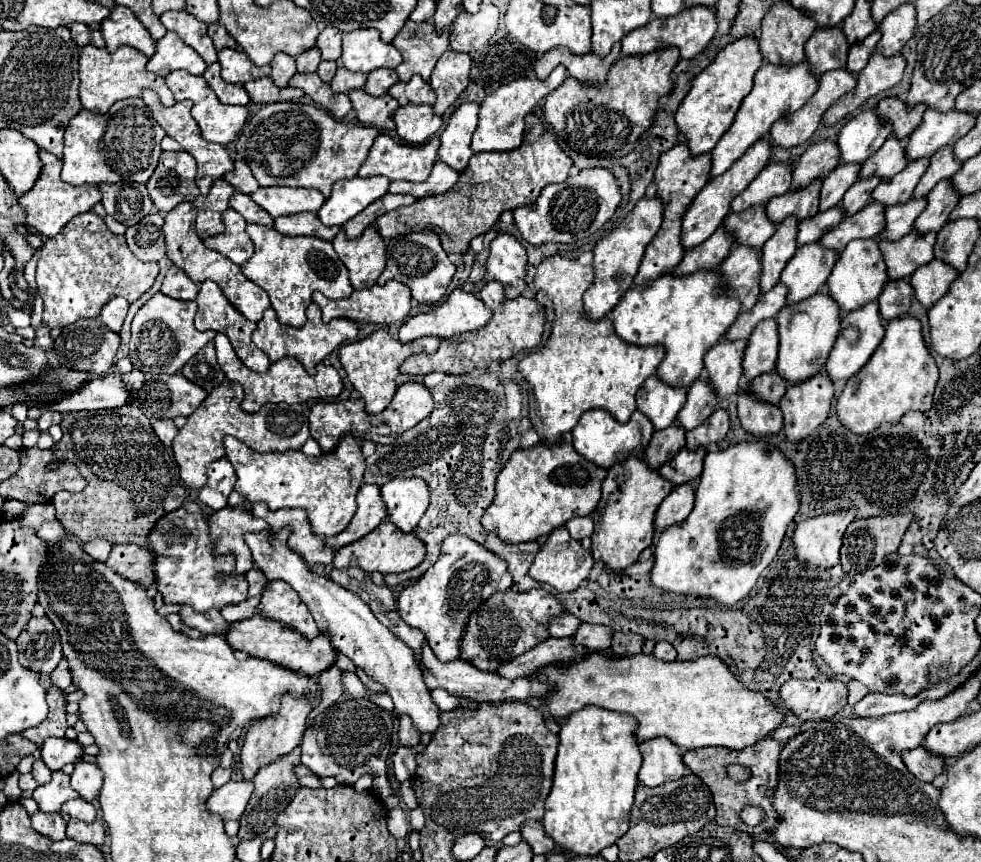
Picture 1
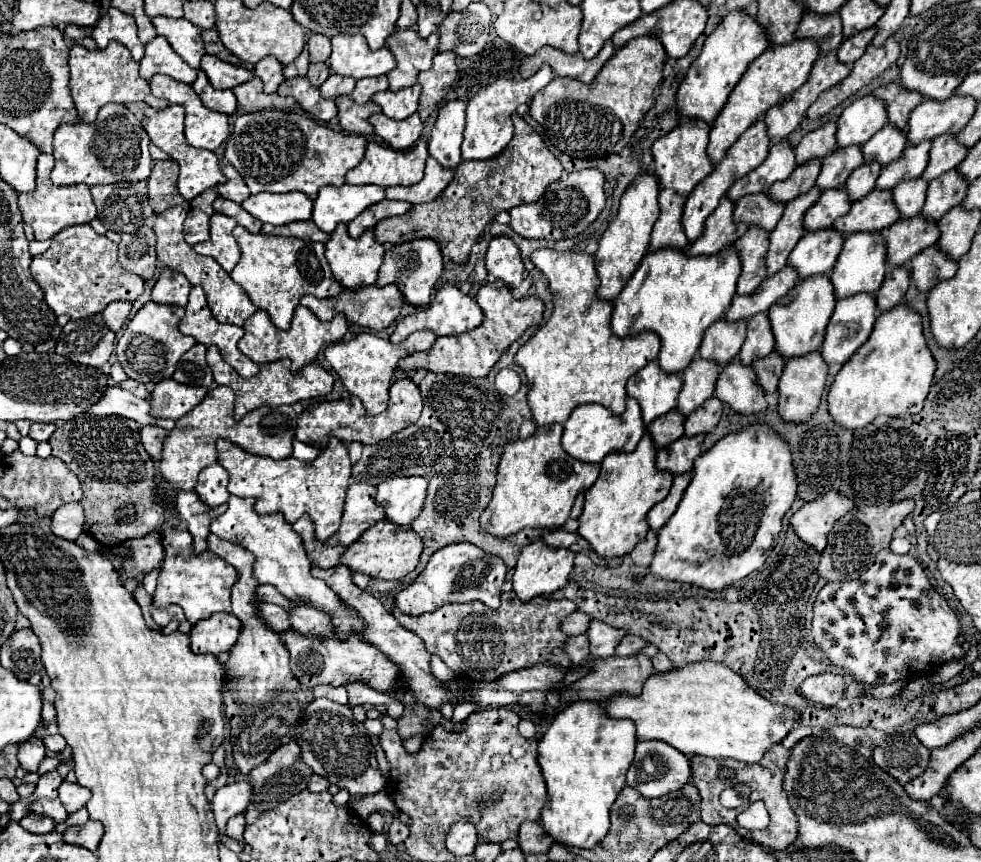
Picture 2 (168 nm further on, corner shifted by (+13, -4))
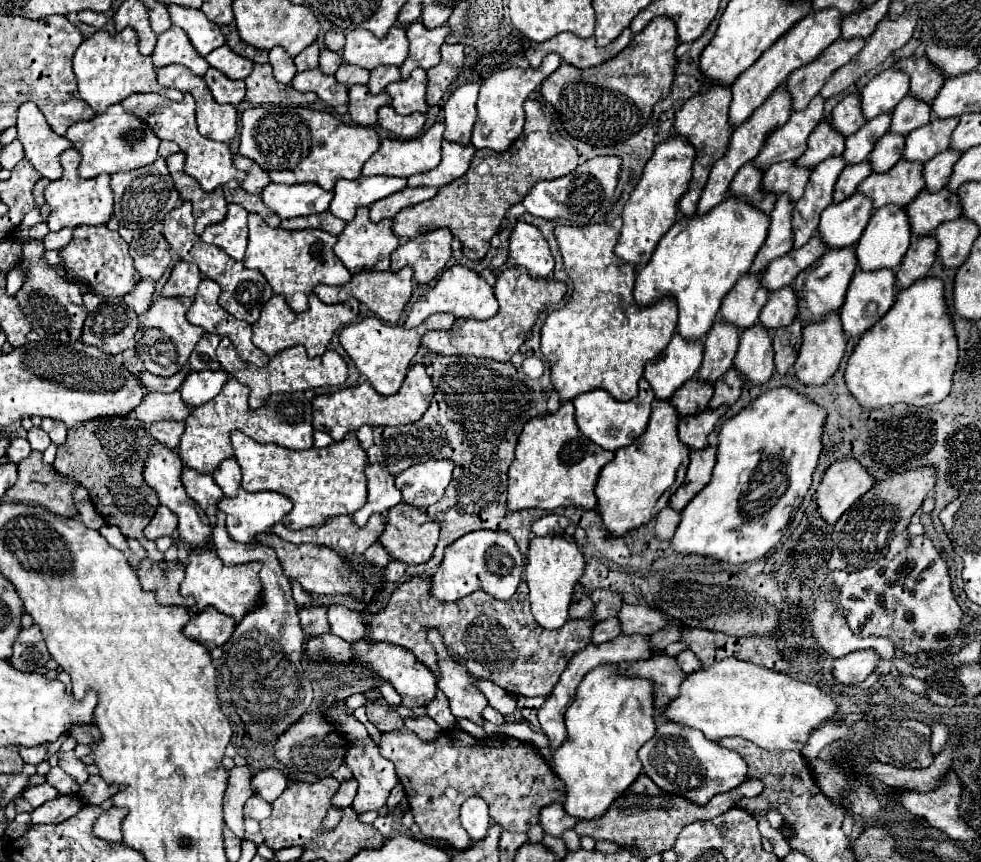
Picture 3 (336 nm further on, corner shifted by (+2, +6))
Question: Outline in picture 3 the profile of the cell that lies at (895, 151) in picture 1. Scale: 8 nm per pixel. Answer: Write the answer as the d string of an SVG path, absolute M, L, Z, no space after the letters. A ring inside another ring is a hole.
M907 94L891 114L889 132L907 136L911 130L929 124L929 120L931 120L931 106Z

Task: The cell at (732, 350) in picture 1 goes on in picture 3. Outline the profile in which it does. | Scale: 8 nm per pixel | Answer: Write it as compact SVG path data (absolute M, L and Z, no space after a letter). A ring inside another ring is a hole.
M745 274L739 284L725 296L725 302L721 304L721 318L729 324L733 324L739 332L745 328L751 328L759 322L759 312L767 302L767 292L759 284L761 276Z

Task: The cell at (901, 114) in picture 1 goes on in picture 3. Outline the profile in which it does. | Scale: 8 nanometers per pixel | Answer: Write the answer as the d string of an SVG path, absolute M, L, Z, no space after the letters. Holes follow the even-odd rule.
M925 56L899 60L895 64L895 68L909 76L909 80L911 80L911 84L909 84L911 86L911 96L919 98L919 100L923 100L927 104L937 96L939 88L945 82L945 76L941 72L937 72L929 64L929 60Z

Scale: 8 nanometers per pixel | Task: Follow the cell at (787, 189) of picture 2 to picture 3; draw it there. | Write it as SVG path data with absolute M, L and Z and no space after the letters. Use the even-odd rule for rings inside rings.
M823 120L809 136L809 148L805 150L805 154L801 156L801 160L797 160L795 164L799 168L807 168L813 170L817 164L821 164L827 158L833 156L841 156L845 148L845 138L841 134L837 134L827 120Z

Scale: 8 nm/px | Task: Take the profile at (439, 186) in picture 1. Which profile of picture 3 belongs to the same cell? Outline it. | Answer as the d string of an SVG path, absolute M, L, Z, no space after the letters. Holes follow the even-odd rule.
M445 140L443 142L443 160L439 162L439 166L429 172L423 172L423 174L409 176L407 186L409 188L419 188L419 186L443 188L445 184L461 178L467 172L473 154L475 154L473 146L461 146L461 144Z

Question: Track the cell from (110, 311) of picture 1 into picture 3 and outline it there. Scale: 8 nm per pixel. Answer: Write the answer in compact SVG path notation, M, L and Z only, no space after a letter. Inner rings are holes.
M141 280L133 292L129 292L129 294L123 296L123 300L125 300L125 304L129 304L137 314L143 314L143 312L151 306L153 290L155 290L155 284L153 284L153 282Z

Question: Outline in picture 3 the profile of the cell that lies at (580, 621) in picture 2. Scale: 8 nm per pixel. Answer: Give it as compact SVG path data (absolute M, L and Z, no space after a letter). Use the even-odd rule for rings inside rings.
M595 590L591 592L591 600L593 600L593 614L591 620L599 622L599 620L607 620L609 616L617 616L619 608L621 608L621 596L617 592L609 592L609 590Z

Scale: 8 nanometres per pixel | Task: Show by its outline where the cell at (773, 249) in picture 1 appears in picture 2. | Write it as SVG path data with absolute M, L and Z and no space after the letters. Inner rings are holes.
M814 186L806 194L800 194L798 198L794 198L794 202L786 204L786 210L778 226L770 232L770 250L766 256L768 276L776 274L780 268L786 266L790 252L798 244L798 240L804 236L804 214L810 206L814 206L820 194L822 190Z

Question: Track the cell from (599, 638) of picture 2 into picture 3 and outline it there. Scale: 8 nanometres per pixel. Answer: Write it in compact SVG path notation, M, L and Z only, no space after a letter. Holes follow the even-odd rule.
M623 604L617 618L621 620L621 632L629 636L631 634L649 636L667 624L667 618L657 610L651 610L647 606L633 606L633 604Z

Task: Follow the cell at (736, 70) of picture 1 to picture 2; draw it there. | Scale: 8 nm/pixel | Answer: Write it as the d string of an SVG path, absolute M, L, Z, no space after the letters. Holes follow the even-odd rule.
M732 10L728 12L722 22L716 26L716 30L706 38L704 48L700 56L692 62L692 66L686 72L686 78L682 80L676 100L678 100L678 112L688 118L702 118L704 122L712 124L714 118L724 108L728 94L740 80L740 76L746 72L752 60L756 60L766 48L770 46L770 40L766 38L764 28L750 18L744 10Z

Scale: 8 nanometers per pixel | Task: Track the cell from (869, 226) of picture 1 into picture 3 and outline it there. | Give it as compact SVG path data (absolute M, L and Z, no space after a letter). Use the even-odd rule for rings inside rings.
M899 160L885 174L873 172L871 176L867 176L857 186L857 192L871 198L875 210L885 204L897 204L897 206L905 208L925 188L921 170L923 170L923 164Z

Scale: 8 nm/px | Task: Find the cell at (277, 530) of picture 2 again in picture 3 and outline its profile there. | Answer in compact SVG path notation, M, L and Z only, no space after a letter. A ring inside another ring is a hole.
M239 490L235 498L219 502L219 510L227 514L227 532L233 540L251 542L257 534L269 534L275 524L289 514L293 502L277 492L247 492Z

